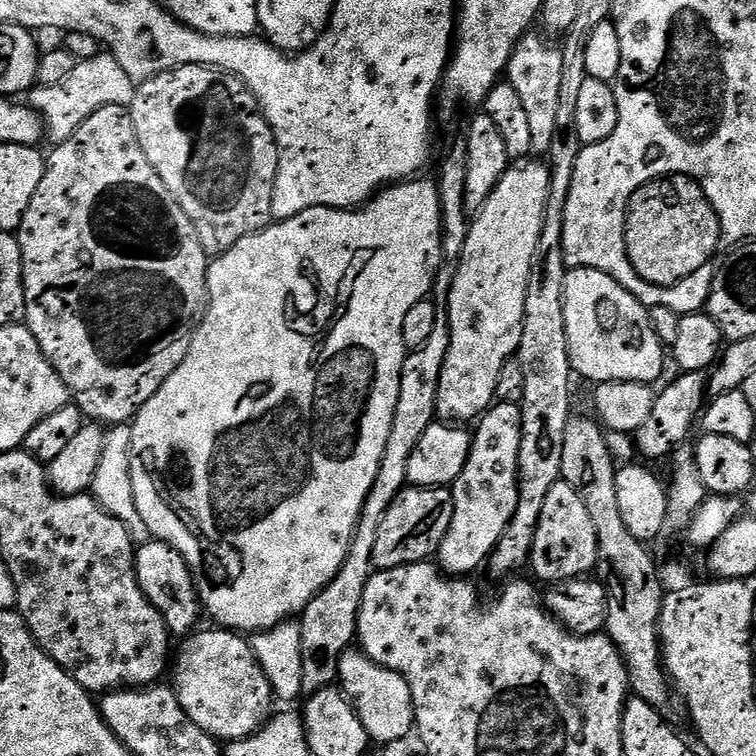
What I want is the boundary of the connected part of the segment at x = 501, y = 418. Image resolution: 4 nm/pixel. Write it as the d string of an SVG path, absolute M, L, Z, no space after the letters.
M493 403L479 417L472 437L470 458L452 485L454 518L438 553L438 564L449 577L464 578L492 555L506 526L518 510L520 497L520 447L524 423L519 404Z

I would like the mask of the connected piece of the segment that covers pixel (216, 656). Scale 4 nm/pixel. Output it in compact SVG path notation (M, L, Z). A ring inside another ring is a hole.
M213 629L195 631L179 643L181 646L177 656L175 653L172 668L174 691L187 716L195 725L201 727L204 733L220 742L245 740L268 722L274 710L274 693L256 655L253 654L251 643L241 633L231 629Z

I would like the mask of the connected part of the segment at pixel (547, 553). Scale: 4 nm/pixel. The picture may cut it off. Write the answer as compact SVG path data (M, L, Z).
M560 479L550 486L550 494L546 494L546 502L542 506L542 518L538 518L538 534L534 534L530 561L530 568L536 571L535 579L555 582L588 576L591 568L593 571L597 567L599 559L598 534L590 513L586 511L586 502L578 498L574 486Z

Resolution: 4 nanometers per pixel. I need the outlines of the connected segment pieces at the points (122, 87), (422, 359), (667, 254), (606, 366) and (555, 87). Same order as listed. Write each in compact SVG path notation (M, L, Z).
M101 54L76 61L74 71L63 82L58 82L58 86L33 87L26 100L44 120L47 143L55 146L71 138L78 126L82 126L82 122L86 122L92 114L98 114L102 106L128 108L134 102L137 87L137 81L132 80L122 66L118 66L111 54Z
M440 310L436 313L434 334L430 334L426 346L409 351L404 357L398 390L398 406L394 410L390 438L386 438L386 454L382 454L382 466L378 470L378 478L374 478L374 486L360 512L356 534L342 564L342 570L338 570L336 577L304 607L299 617L302 654L304 655L302 676L305 693L311 694L320 688L327 688L337 683L342 654L349 651L356 640L358 610L362 606L362 594L365 593L366 582L372 577L374 571L372 555L374 554L374 542L378 542L378 526L382 526L382 518L386 518L386 510L390 510L392 503L400 497L408 484L406 466L410 463L410 454L414 454L414 446L418 446L418 438L422 438L426 426L430 426L437 419L436 399L440 375L449 350L448 313Z
M662 176L643 184L628 203L628 221L626 222L626 250L634 270L646 282L665 288L690 278L698 270L713 263L712 255L722 248L720 219L716 207L706 198L702 186L689 176Z
M574 268L566 278L564 295L566 342L577 377L585 376L593 385L606 382L638 382L655 385L664 372L666 348L652 325L649 309L640 299L593 268Z
M535 34L523 36L508 63L506 80L514 86L514 90L522 98L528 115L530 131L534 137L533 153L546 154L552 149L554 134L558 130L558 98L562 86L560 48Z

